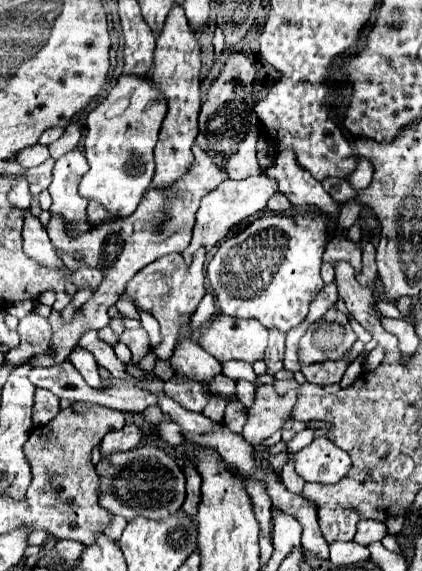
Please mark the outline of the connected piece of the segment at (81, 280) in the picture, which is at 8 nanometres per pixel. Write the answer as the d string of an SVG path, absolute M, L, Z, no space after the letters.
M81 264L77 272L73 272L73 280L75 280L75 284L77 284L79 290L81 290L83 286L99 286L101 278L103 278L101 272L97 272L95 268L89 268L89 266L85 266L85 264Z

